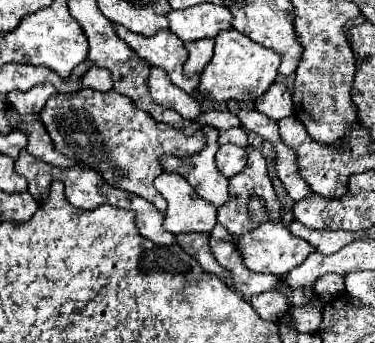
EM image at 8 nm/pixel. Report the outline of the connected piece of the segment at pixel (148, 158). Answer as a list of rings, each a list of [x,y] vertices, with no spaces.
[[[83,89],[71,95],[57,93],[47,99],[39,117],[57,151],[101,173],[101,177],[111,187],[145,197],[159,211],[165,207],[165,199],[153,187],[153,179],[165,173],[159,157],[175,155],[185,159],[199,153],[207,145],[203,129],[187,137],[171,125],[157,123],[145,111],[137,111],[131,105],[131,99],[115,91],[109,91],[107,95],[91,89]]]

